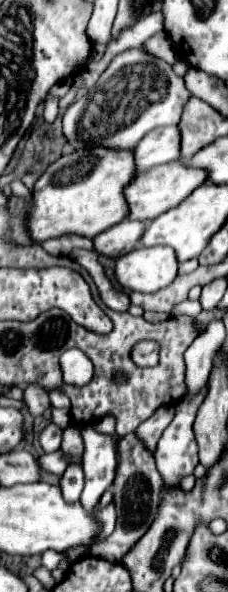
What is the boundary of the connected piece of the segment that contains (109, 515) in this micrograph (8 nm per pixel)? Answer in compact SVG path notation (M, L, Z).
M109 504L107 508L99 508L97 514L99 514L99 522L103 522L103 534L99 534L99 542L101 542L101 540L105 540L105 538L113 532L113 528L115 528L115 506Z

